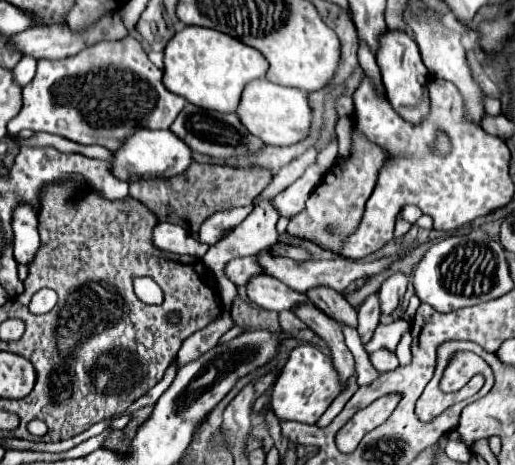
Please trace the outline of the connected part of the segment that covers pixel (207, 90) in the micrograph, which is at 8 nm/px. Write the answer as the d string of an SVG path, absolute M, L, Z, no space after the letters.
M185 26L165 46L163 84L173 94L183 96L199 108L235 112L245 84L255 78L263 78L265 70L267 64L259 50L253 50L251 46L245 46L243 42L211 28Z

